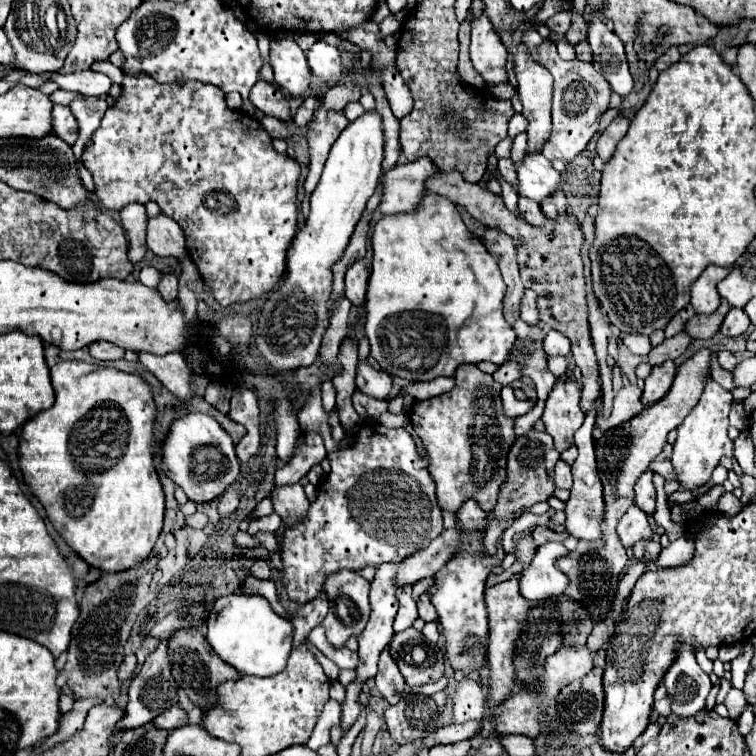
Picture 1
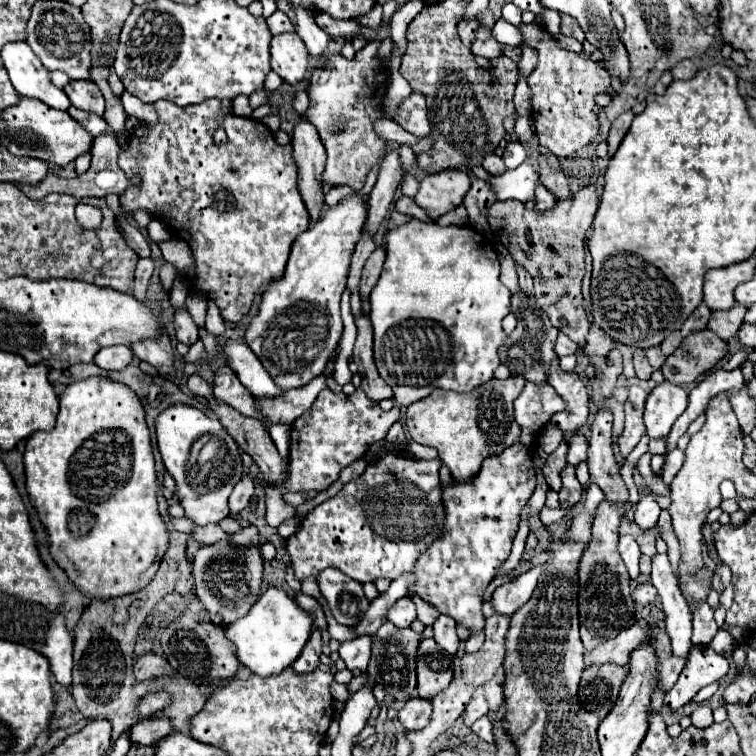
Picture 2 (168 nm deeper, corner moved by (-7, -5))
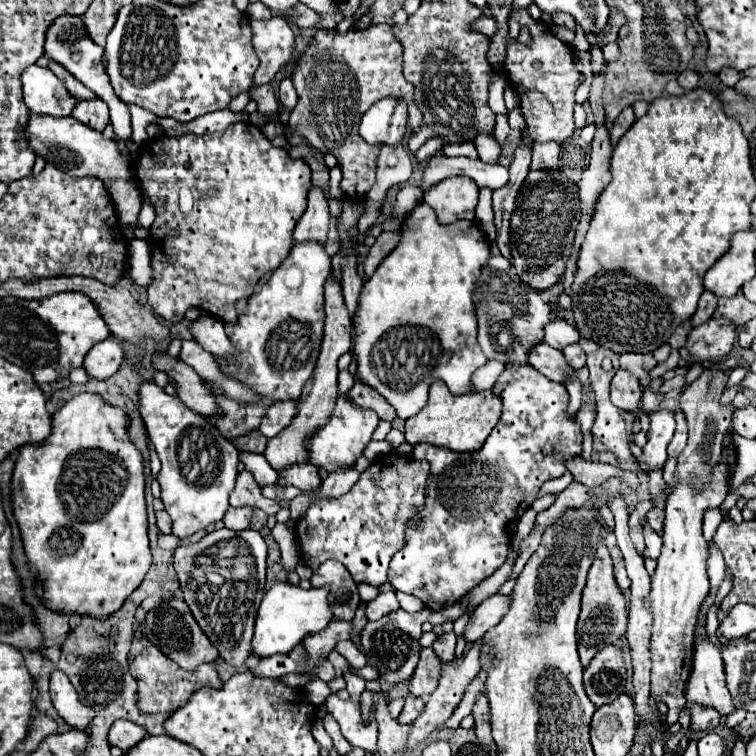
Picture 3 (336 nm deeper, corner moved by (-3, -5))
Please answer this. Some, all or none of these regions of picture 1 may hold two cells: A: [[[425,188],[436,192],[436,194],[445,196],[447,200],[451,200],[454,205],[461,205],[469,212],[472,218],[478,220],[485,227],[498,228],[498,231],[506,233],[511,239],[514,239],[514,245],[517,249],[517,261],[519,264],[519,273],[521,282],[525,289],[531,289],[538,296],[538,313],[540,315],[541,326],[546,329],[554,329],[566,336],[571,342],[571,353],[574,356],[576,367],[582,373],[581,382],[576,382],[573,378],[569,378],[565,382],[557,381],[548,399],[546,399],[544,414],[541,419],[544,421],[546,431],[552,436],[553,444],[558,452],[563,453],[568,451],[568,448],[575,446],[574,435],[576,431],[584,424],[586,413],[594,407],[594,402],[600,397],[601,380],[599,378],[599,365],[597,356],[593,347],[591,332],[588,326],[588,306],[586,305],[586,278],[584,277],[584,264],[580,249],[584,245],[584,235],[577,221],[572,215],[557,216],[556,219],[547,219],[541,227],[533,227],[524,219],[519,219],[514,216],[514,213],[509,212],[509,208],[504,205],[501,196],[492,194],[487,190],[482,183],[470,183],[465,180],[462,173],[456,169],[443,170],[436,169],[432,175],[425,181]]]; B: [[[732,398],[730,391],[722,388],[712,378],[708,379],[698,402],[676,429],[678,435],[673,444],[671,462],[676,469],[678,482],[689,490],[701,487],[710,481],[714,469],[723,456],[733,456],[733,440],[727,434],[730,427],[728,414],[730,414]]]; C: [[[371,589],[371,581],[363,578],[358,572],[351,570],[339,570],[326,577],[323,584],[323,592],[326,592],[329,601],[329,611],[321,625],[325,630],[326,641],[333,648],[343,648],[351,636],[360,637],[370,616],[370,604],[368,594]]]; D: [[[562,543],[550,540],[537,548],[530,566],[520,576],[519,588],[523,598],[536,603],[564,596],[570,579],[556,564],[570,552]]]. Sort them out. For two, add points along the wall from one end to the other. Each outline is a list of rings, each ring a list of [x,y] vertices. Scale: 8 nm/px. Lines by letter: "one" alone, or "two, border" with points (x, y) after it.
A: two, border (580, 382), (580, 407), (584, 415)
B: one
C: one
D: one

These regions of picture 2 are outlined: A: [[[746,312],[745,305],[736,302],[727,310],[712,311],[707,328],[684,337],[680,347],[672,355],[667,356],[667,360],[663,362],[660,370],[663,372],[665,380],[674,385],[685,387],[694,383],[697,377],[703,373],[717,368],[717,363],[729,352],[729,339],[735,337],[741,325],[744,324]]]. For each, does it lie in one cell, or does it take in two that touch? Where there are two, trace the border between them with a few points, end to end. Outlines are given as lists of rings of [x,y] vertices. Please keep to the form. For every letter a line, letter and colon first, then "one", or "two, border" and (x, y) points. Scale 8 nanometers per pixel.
A: two, border (707, 328), (717, 335), (727, 342)

